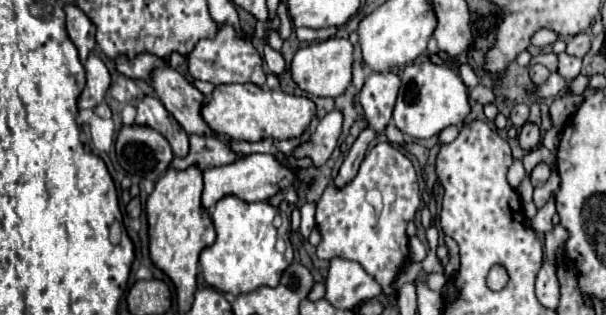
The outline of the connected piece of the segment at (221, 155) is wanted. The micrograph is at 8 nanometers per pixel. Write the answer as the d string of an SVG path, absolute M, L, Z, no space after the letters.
M190 136L190 150L186 154L186 158L172 158L172 166L178 170L186 170L188 166L196 164L202 170L206 166L222 166L222 164L230 164L238 158L240 154L234 154L228 146L226 146L226 138L222 136Z

